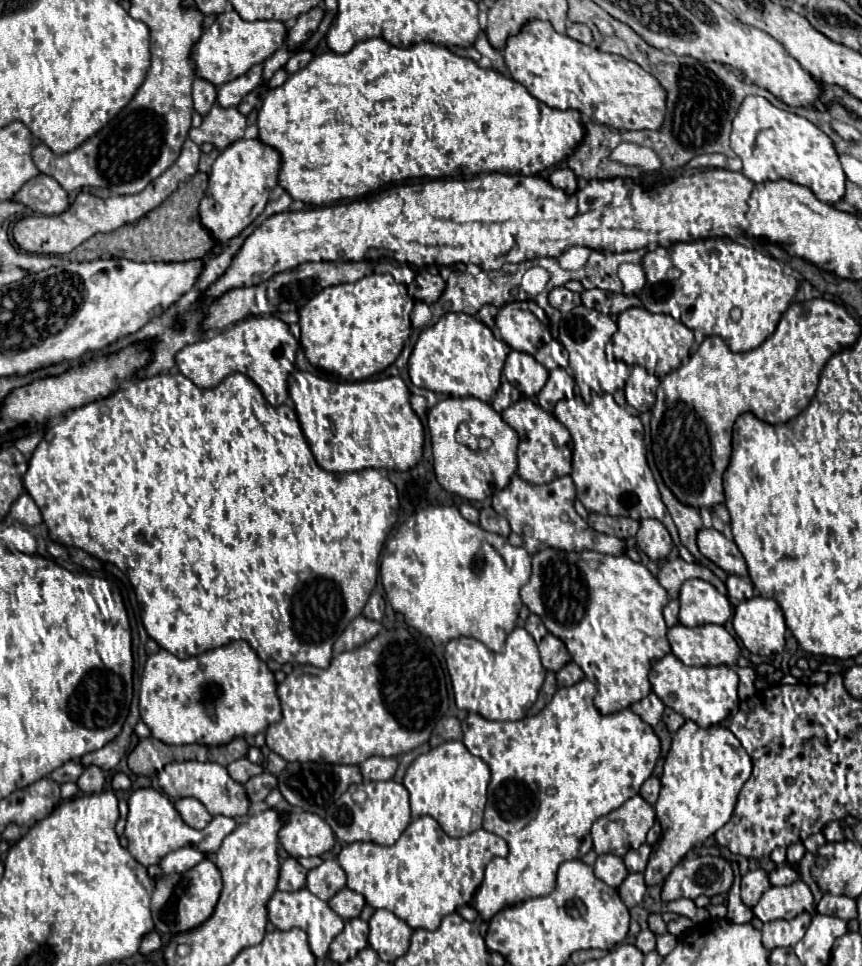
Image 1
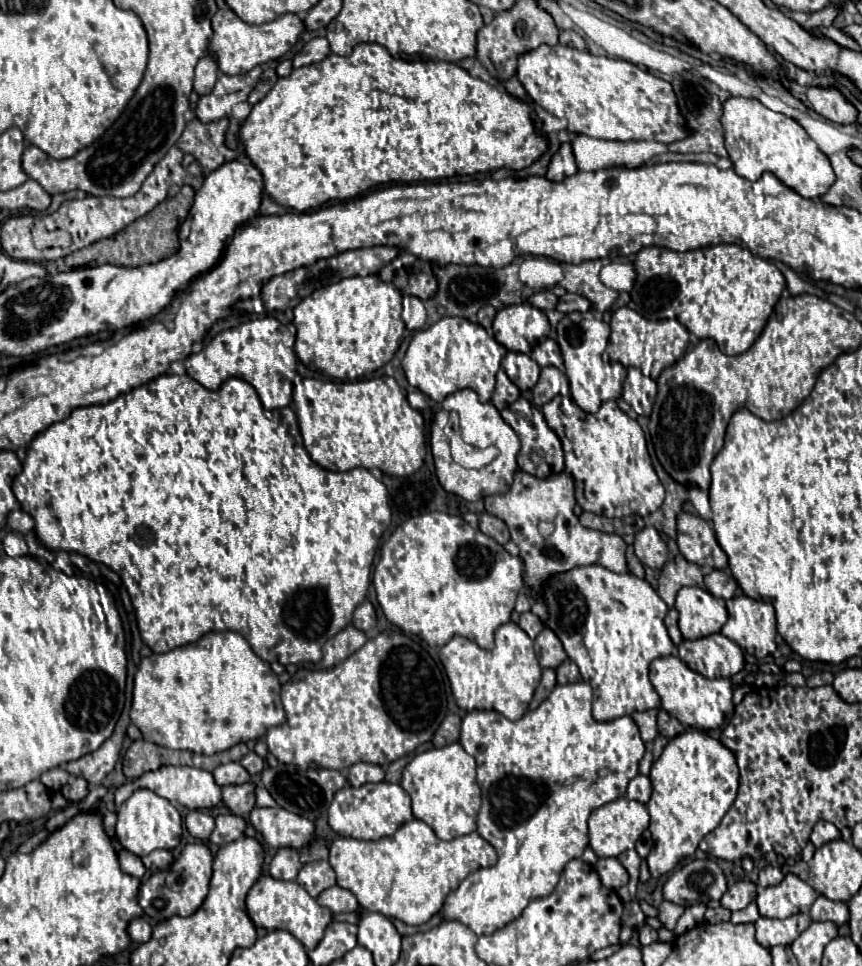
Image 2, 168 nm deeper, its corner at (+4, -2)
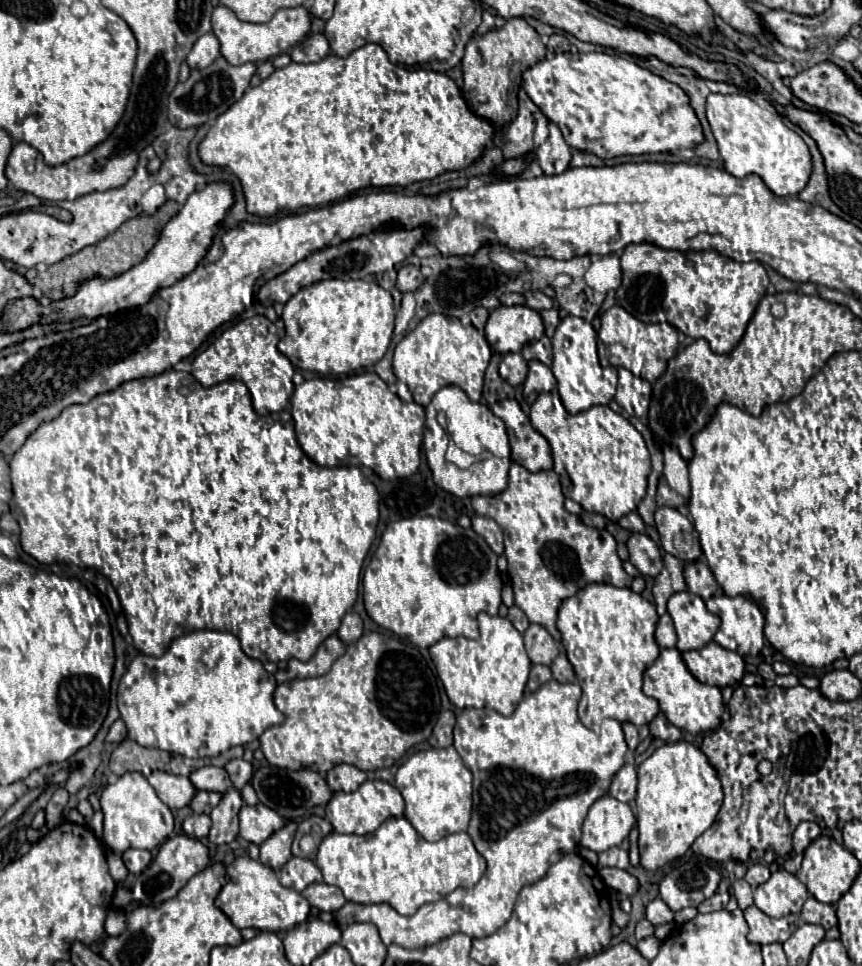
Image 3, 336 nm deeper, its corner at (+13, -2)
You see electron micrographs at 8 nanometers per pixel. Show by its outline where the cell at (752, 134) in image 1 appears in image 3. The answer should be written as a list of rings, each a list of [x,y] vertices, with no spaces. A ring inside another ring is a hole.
[[[711,93],[707,97],[707,119],[709,119],[711,131],[717,139],[719,153],[725,161],[725,171],[729,171],[731,175],[735,175],[739,179],[743,179],[751,173],[759,175],[763,179],[763,183],[779,197],[797,195],[805,187],[805,183],[809,181],[809,171],[811,171],[809,149],[807,149],[805,141],[793,129],[789,129],[773,109],[761,107],[755,99],[751,99],[745,93],[731,93],[731,95]]]

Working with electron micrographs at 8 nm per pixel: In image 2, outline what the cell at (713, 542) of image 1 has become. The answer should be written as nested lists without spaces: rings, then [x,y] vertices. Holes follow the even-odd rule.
[[[692,513],[678,517],[678,547],[680,553],[696,565],[710,565],[712,569],[726,569],[728,557],[716,541],[716,533],[708,521]]]

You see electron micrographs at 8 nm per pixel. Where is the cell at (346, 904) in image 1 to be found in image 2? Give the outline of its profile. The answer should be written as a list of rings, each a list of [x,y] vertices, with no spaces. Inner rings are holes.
[[[338,885],[322,891],[316,901],[322,907],[328,907],[332,913],[348,913],[348,911],[356,911],[358,909],[356,897],[348,889],[342,889]]]

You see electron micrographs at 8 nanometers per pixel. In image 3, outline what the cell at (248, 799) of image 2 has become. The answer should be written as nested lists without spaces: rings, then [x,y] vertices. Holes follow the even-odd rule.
[[[197,791],[193,801],[189,803],[189,807],[193,809],[193,813],[211,813],[211,809],[221,801],[221,793],[213,793],[213,791]]]

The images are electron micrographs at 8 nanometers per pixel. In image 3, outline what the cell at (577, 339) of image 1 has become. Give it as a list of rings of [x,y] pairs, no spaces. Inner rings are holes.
[[[565,317],[555,335],[553,335],[553,375],[557,379],[557,389],[563,401],[563,407],[569,413],[587,411],[593,405],[607,405],[615,394],[618,384],[618,373],[615,367],[602,367],[597,357],[597,333],[595,329],[579,319],[579,317]]]

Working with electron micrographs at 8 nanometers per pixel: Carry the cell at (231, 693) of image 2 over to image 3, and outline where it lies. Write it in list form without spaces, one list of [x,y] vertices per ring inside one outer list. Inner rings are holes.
[[[193,631],[193,633],[185,633],[181,637],[177,637],[171,647],[165,651],[163,657],[147,657],[147,655],[137,655],[131,665],[127,667],[127,673],[121,677],[119,681],[119,689],[117,689],[117,705],[119,705],[119,713],[121,713],[121,719],[125,721],[127,725],[127,735],[129,739],[137,741],[139,745],[143,747],[155,747],[155,749],[163,749],[163,751],[171,751],[171,753],[179,753],[179,755],[185,755],[185,757],[213,757],[213,755],[219,755],[221,751],[227,751],[229,747],[235,747],[235,745],[247,745],[255,739],[259,739],[259,735],[271,727],[271,725],[277,725],[281,723],[281,719],[285,719],[281,715],[281,711],[277,711],[277,707],[274,705],[273,694],[277,687],[277,681],[271,673],[267,673],[261,665],[261,661],[257,659],[251,659],[243,653],[241,645],[239,645],[239,639],[233,635],[233,633],[227,633],[227,631]]]

